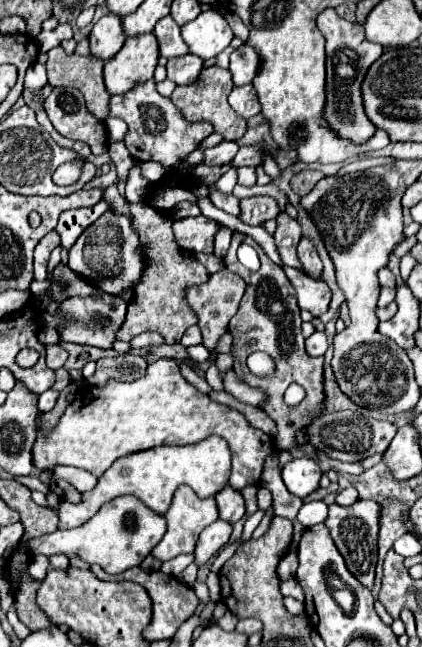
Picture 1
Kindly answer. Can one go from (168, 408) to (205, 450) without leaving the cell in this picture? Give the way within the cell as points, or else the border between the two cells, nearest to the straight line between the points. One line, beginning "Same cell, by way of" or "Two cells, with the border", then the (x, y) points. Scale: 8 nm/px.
Two cells, with the border (135, 453), (164, 445), (182, 446), (199, 443), (208, 435), (219, 435), (228, 442), (231, 449), (232, 470), (229, 484)

